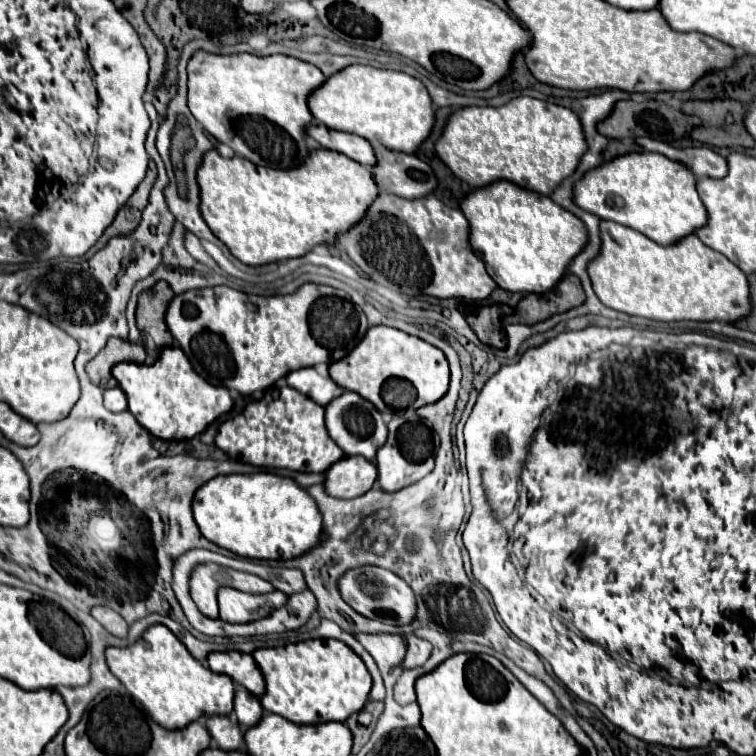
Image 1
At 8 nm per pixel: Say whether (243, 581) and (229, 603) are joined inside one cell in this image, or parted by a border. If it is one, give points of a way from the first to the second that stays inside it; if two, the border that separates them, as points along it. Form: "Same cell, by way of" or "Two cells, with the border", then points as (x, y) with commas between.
Two cells, with the border (219, 617), (217, 593), (220, 588), (230, 587), (247, 592), (248, 594), (267, 594), (275, 589)

